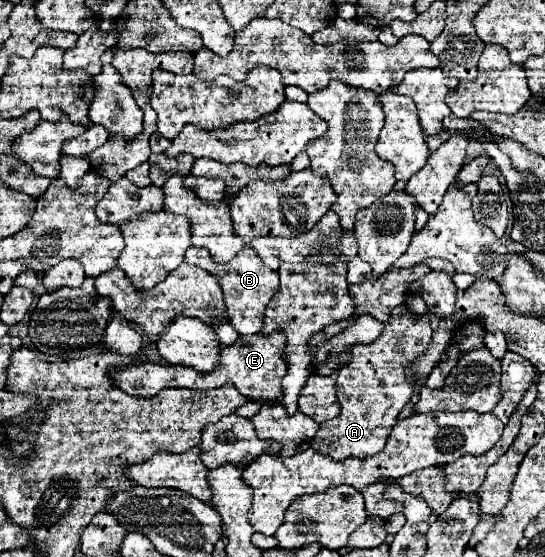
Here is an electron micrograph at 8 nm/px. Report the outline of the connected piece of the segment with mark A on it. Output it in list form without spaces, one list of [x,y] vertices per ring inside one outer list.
[[[407,306],[393,308],[391,318],[377,340],[373,340],[371,344],[353,346],[351,364],[341,368],[337,374],[337,396],[341,414],[319,428],[311,446],[335,460],[347,456],[365,458],[385,448],[385,442],[397,422],[401,408],[413,394],[415,378],[407,374],[407,368],[419,354],[425,352],[431,342],[431,334],[433,330],[427,314],[413,314]]]

